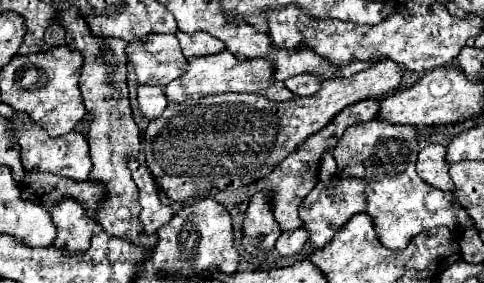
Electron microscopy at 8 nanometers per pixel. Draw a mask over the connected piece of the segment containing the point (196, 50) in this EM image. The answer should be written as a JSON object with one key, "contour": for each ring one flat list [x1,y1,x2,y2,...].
{"contour":[[176,31,176,37,180,41,182,53,186,59,190,57,202,57,202,55,214,55,224,49,224,43,208,33,196,33,196,35,186,35,182,31]]}

